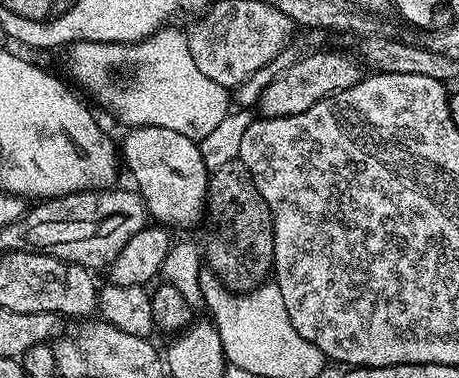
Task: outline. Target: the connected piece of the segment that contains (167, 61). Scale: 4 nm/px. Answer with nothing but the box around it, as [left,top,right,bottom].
[68,26,231,142]

